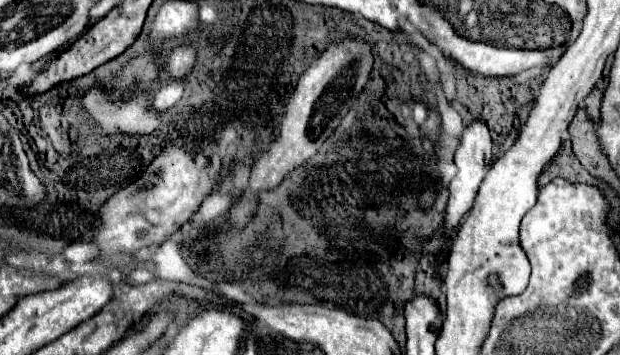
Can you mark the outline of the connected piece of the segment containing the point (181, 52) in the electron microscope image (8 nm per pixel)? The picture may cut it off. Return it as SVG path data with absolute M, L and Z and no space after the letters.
M191 45L175 47L169 53L169 59L167 59L167 73L169 73L169 77L175 79L175 81L181 81L195 67L195 61L197 61L195 47L191 47Z

